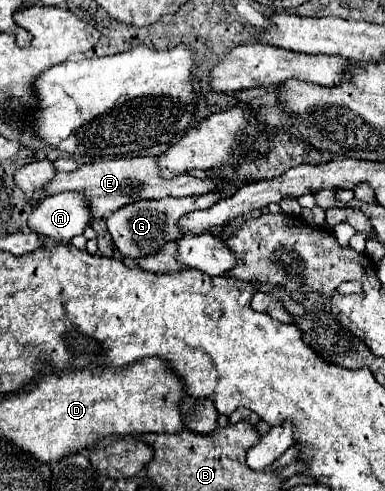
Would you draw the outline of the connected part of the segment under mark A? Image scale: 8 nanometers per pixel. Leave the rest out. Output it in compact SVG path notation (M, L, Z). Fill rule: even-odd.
M65 191L41 201L33 209L27 225L49 239L67 243L75 235L83 235L91 219L93 217L87 205L87 195Z

